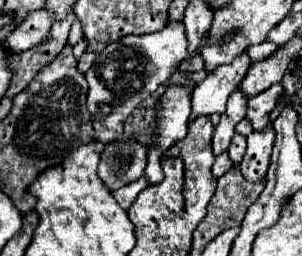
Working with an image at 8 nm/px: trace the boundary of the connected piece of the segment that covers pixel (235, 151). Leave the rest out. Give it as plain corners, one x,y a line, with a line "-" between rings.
236,133
236,135
234,135
234,139
232,139
232,143
230,143
228,155
230,155
230,159
232,159
234,163
240,163
240,159
242,159
244,151
246,151
246,137
244,137
244,135
240,135
240,133

